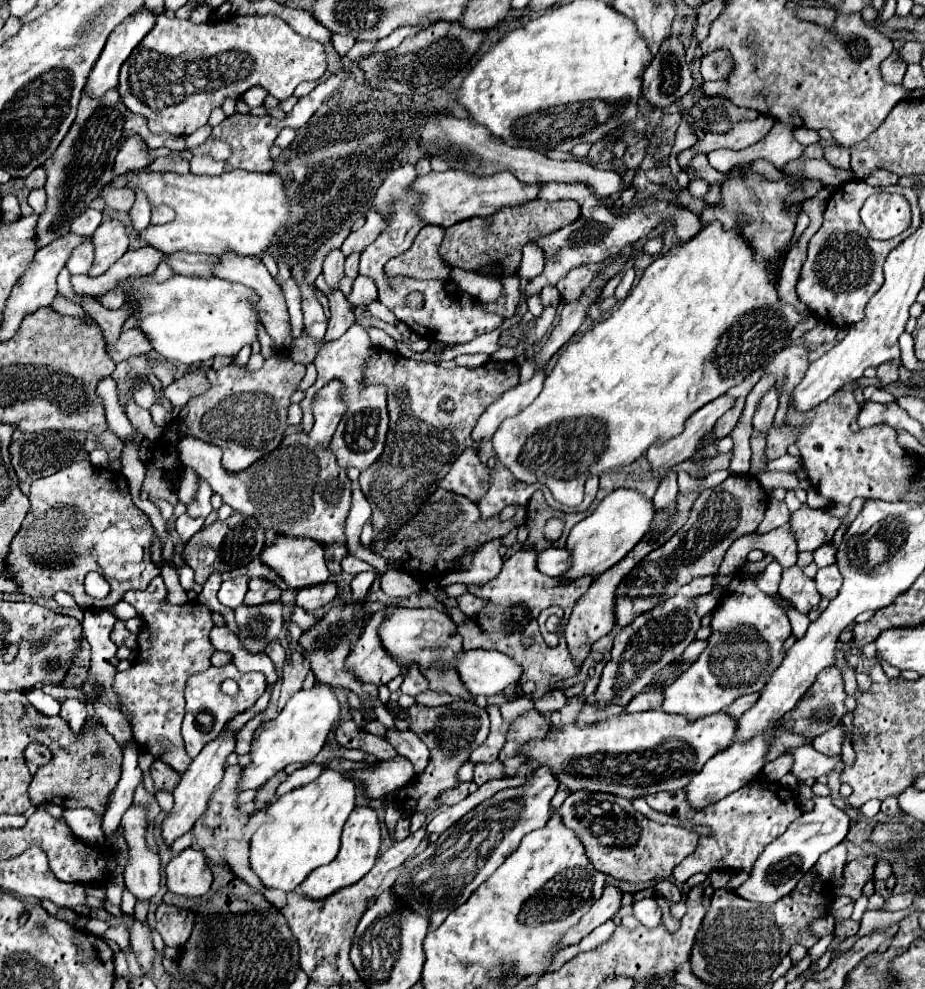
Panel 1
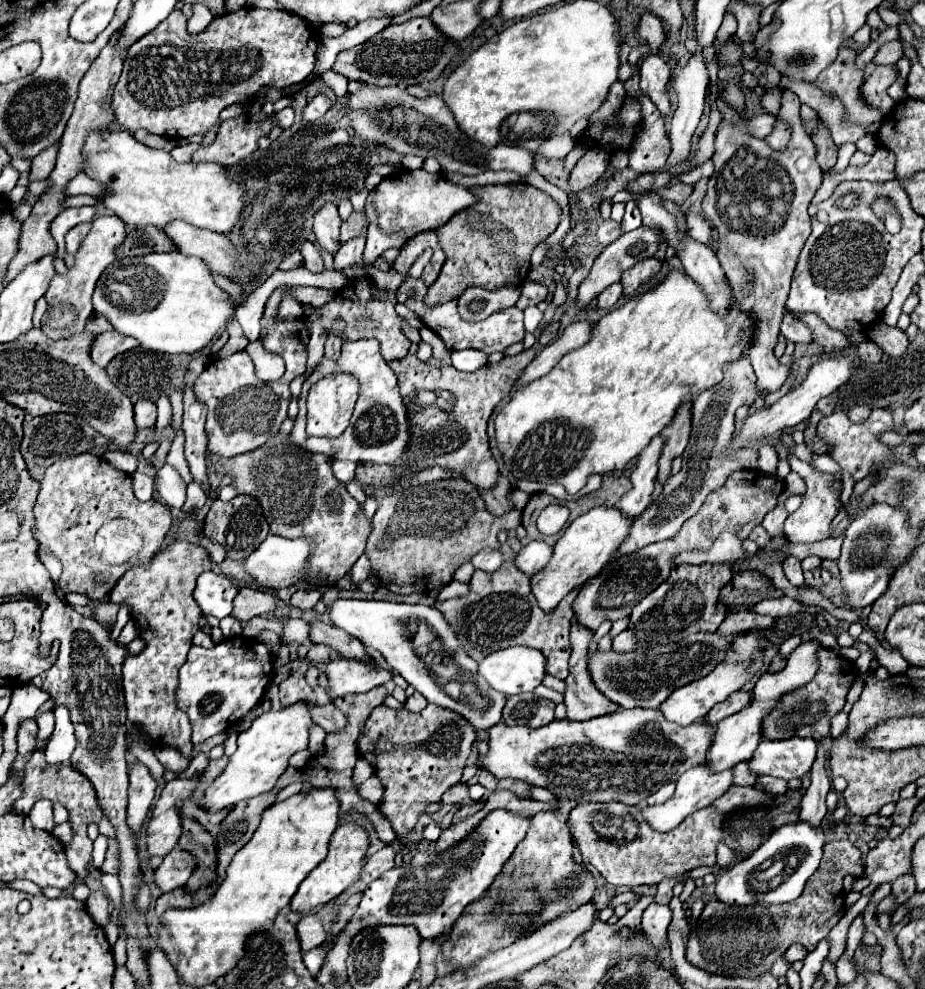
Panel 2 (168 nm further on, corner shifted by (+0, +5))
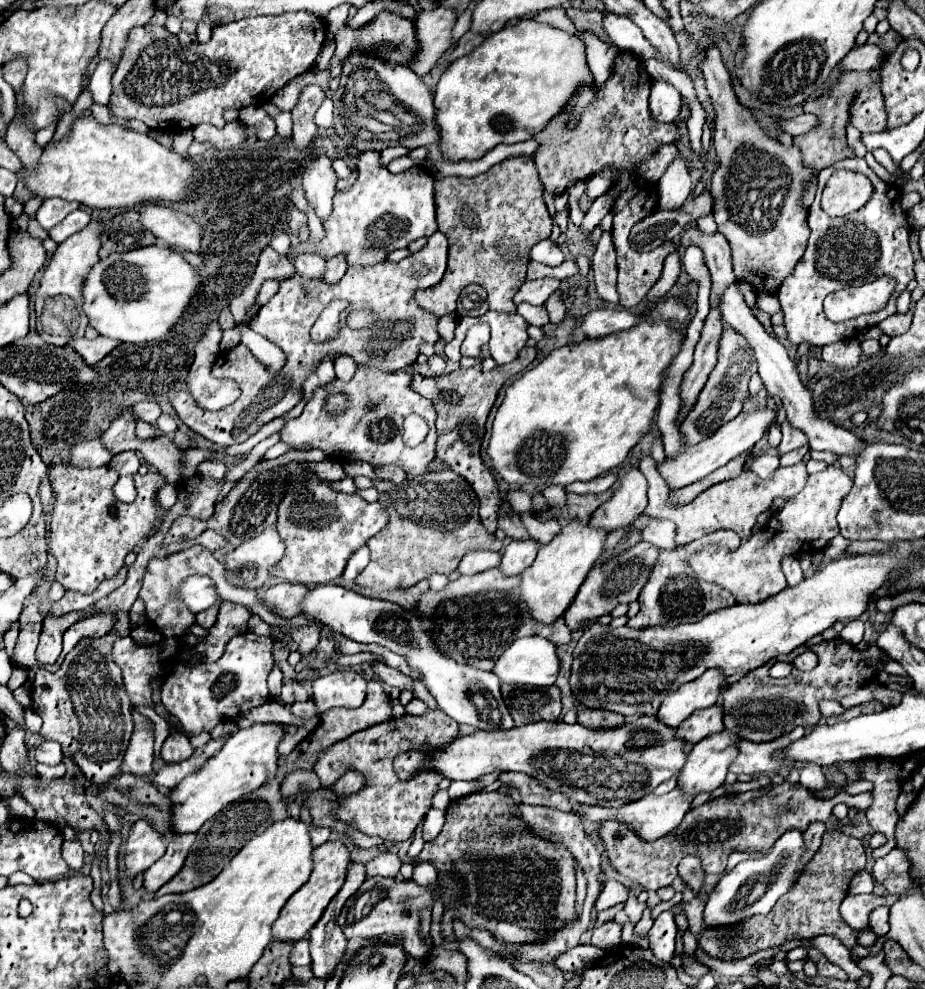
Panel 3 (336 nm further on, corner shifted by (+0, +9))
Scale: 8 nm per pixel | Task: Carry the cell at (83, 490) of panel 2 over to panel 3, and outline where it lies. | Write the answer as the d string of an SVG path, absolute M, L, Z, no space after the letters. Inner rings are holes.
M54 464L50 468L50 480L54 508L48 542L50 554L58 562L56 580L66 590L90 594L102 580L116 576L130 550L156 532L156 524L162 516L156 494L166 484L166 478L160 472L148 472L146 476L136 474L136 500L132 504L116 500L112 488L118 480L118 472L110 466L76 468L72 464Z

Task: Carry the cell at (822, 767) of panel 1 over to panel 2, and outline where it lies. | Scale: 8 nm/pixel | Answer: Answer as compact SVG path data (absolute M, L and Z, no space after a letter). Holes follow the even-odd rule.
M812 738L762 740L750 760L750 770L758 776L770 774L784 780L802 778L810 772L814 758L816 742Z

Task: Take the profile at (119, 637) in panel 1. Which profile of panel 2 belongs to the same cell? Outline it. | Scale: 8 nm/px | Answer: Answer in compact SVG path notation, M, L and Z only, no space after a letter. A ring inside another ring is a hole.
M102 602L102 604L96 608L94 618L96 618L96 620L102 624L102 626L106 626L106 628L110 630L110 628L114 628L114 624L116 624L116 614L118 614L116 604Z

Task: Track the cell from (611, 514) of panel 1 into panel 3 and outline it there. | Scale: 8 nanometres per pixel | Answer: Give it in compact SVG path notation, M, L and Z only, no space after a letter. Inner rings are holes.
M570 522L562 528L562 534L538 550L534 564L520 574L520 600L528 604L528 610L536 622L552 624L564 614L564 610L572 604L578 588L586 580L590 568L602 554L604 540L606 532L592 530L580 522Z

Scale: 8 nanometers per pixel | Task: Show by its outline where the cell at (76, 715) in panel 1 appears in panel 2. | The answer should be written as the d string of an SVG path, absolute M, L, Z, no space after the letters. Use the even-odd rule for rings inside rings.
M56 706L54 714L56 714L56 728L54 728L50 744L46 746L46 760L50 764L60 764L60 762L70 760L76 748L76 738L74 738L70 716L68 716L68 708Z

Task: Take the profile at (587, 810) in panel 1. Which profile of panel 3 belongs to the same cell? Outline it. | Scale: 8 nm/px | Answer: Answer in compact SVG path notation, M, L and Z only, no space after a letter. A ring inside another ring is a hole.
M786 780L780 786L766 786L744 794L728 794L706 802L700 808L690 810L680 826L676 826L670 834L654 842L642 842L624 824L610 820L606 820L600 828L600 836L606 844L612 866L622 876L638 882L646 890L658 890L662 886L670 886L670 882L678 876L678 862L688 854L694 854L702 860L704 872L722 874L726 870L726 860L730 852L768 852L782 832L786 832L788 828L804 832L804 828L808 828L810 822L826 822L834 806L839 803L844 803L850 808L854 806L858 810L868 810L872 804L872 792L852 796L841 791L832 800L816 800L806 788Z

